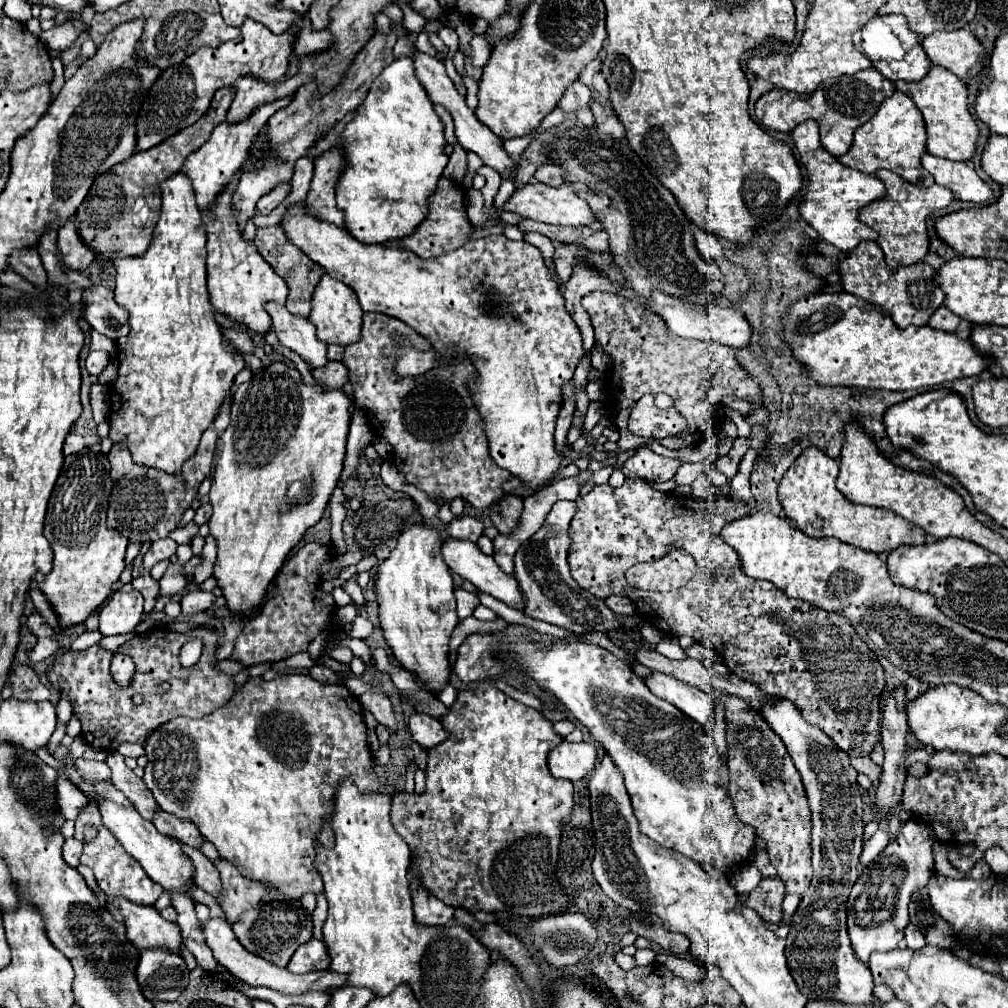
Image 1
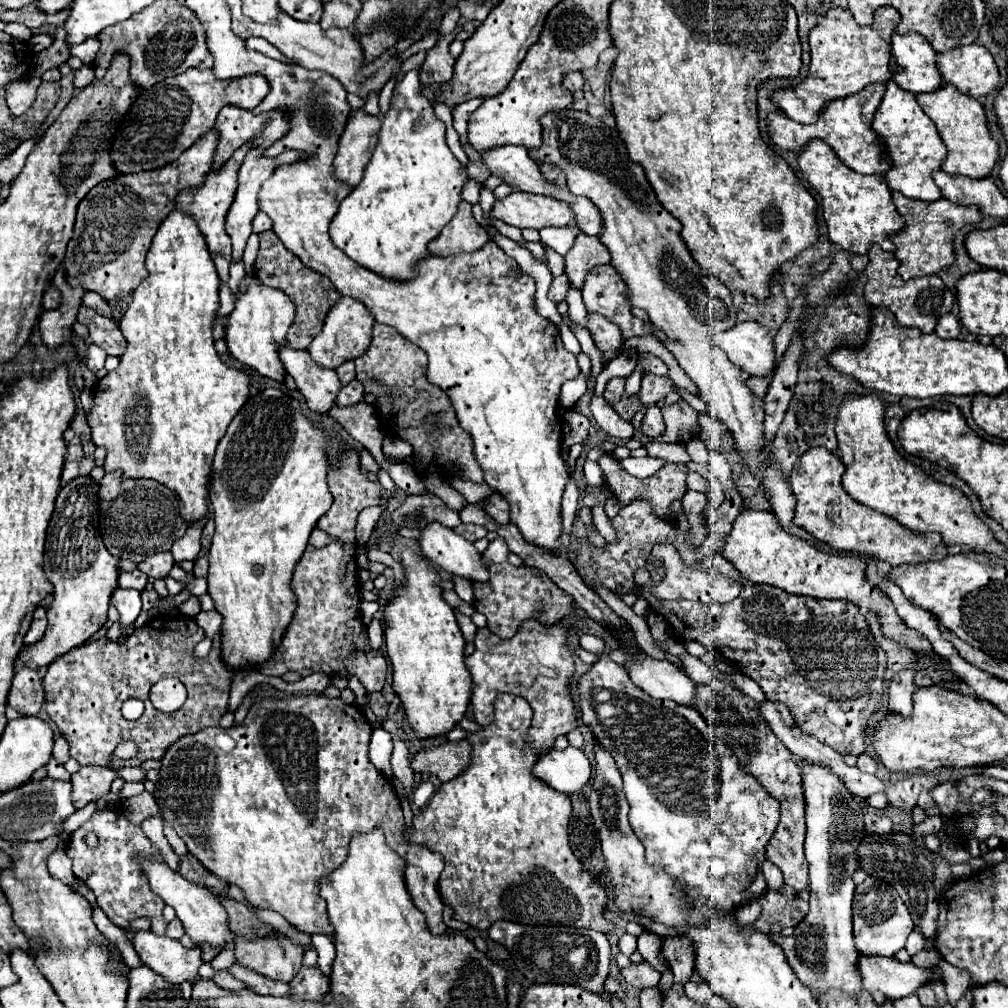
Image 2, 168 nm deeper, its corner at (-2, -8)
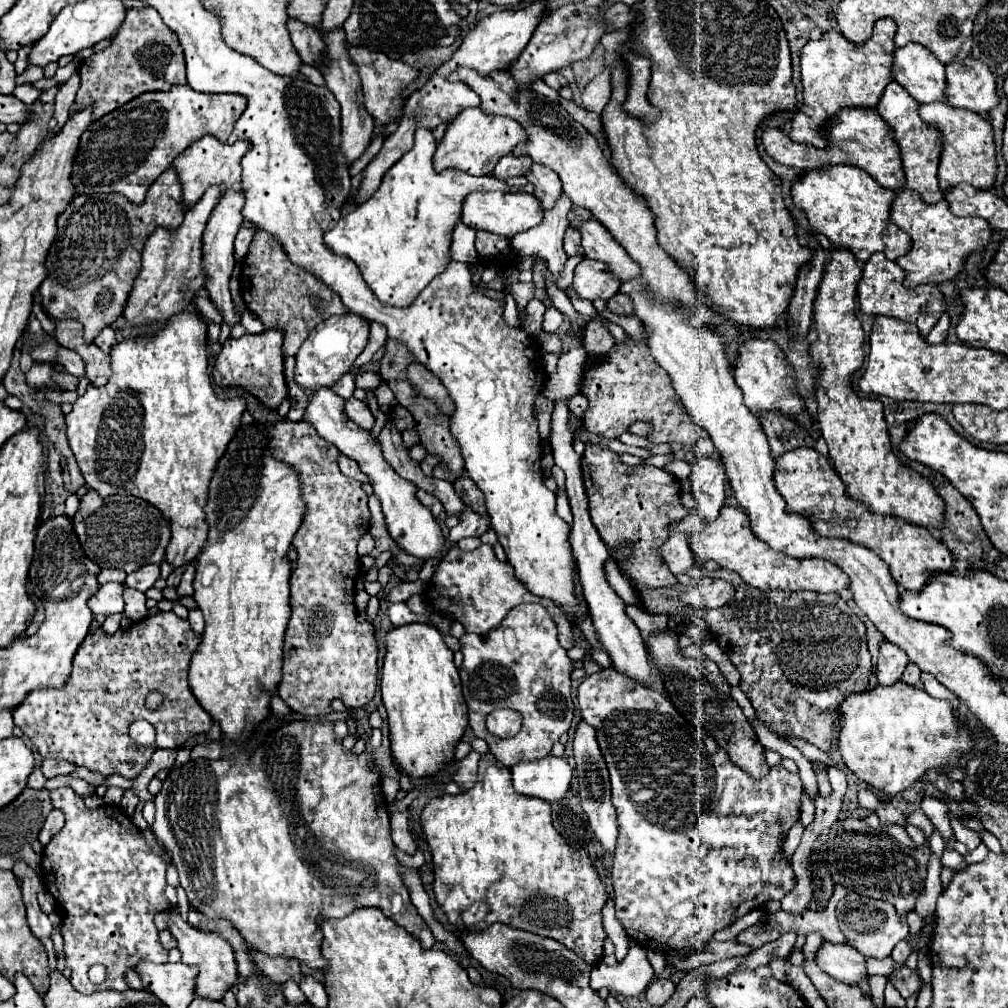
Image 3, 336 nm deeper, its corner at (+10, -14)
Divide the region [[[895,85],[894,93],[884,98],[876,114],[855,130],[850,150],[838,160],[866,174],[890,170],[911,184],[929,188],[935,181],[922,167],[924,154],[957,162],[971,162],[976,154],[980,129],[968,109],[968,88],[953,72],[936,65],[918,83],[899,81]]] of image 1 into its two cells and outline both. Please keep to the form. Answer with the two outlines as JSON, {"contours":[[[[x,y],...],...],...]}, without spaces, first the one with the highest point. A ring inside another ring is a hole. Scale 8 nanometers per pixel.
{"contours":[[[[933,65],[922,81],[899,81],[895,85],[895,90],[910,96],[922,112],[927,129],[927,153],[950,161],[971,162],[976,154],[980,129],[968,109],[968,88],[964,81],[944,67]]],[[[894,89],[894,93],[884,98],[876,114],[855,130],[850,150],[838,160],[860,172],[875,175],[881,169],[890,170],[904,180],[918,187],[933,186],[934,177],[922,167],[922,156],[927,154],[927,129],[924,117],[910,96]]]]}

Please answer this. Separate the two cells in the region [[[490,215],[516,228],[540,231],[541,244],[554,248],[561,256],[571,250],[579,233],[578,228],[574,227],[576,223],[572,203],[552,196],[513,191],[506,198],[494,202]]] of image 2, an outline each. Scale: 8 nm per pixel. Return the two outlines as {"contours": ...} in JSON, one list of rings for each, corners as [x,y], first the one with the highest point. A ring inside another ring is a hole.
{"contours":[[[[519,191],[494,202],[490,215],[520,229],[540,231],[546,227],[576,226],[572,203]]],[[[574,226],[546,227],[541,228],[539,233],[541,244],[554,248],[557,254],[564,256],[574,245],[579,230]]]]}

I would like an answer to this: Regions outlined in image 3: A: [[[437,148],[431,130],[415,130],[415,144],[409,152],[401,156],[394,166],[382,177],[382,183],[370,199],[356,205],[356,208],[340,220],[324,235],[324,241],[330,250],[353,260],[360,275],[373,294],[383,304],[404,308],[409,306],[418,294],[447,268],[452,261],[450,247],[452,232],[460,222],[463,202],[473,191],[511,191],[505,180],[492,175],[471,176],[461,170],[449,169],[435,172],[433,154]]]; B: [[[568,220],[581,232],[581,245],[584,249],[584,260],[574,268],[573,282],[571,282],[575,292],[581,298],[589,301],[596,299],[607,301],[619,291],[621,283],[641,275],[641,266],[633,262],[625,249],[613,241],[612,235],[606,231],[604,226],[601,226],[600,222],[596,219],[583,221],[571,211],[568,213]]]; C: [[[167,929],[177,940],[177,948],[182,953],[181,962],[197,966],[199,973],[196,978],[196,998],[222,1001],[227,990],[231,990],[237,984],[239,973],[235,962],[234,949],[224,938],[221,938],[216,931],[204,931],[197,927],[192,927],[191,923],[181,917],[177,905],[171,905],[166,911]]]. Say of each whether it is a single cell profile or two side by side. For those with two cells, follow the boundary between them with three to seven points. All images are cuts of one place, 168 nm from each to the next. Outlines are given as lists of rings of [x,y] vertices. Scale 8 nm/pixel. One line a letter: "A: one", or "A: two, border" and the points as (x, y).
A: one
B: two, border (585, 257), (603, 261), (620, 283)
C: one

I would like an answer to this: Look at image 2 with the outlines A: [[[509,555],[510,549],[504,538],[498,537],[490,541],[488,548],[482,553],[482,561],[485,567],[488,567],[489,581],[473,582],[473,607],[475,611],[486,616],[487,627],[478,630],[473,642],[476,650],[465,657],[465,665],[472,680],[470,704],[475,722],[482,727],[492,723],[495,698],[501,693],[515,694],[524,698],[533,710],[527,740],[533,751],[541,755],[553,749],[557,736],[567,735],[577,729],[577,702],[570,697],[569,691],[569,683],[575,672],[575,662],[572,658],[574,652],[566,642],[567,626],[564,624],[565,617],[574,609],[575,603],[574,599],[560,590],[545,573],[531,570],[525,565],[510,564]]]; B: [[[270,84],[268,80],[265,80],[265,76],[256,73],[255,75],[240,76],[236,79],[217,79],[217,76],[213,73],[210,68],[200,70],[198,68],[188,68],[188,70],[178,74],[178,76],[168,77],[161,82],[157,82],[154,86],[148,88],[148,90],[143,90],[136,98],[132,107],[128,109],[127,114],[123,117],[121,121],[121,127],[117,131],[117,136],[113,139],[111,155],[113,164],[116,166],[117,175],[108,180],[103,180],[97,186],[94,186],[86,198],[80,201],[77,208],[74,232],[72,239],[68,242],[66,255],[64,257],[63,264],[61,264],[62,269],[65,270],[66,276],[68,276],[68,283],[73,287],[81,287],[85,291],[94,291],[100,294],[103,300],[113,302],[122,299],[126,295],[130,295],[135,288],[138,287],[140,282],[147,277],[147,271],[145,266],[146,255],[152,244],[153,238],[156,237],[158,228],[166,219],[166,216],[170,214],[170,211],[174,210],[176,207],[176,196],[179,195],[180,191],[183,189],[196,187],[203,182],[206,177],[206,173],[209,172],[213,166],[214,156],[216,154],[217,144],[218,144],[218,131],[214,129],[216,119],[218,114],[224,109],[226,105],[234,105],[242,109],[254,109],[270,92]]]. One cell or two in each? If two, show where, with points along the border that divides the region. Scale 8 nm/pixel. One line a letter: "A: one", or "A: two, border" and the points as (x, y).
A: two, border (563, 622), (544, 625), (530, 618), (508, 638), (502, 638), (486, 627)
B: two, border (213, 128), (206, 131), (171, 162), (154, 169), (117, 173)

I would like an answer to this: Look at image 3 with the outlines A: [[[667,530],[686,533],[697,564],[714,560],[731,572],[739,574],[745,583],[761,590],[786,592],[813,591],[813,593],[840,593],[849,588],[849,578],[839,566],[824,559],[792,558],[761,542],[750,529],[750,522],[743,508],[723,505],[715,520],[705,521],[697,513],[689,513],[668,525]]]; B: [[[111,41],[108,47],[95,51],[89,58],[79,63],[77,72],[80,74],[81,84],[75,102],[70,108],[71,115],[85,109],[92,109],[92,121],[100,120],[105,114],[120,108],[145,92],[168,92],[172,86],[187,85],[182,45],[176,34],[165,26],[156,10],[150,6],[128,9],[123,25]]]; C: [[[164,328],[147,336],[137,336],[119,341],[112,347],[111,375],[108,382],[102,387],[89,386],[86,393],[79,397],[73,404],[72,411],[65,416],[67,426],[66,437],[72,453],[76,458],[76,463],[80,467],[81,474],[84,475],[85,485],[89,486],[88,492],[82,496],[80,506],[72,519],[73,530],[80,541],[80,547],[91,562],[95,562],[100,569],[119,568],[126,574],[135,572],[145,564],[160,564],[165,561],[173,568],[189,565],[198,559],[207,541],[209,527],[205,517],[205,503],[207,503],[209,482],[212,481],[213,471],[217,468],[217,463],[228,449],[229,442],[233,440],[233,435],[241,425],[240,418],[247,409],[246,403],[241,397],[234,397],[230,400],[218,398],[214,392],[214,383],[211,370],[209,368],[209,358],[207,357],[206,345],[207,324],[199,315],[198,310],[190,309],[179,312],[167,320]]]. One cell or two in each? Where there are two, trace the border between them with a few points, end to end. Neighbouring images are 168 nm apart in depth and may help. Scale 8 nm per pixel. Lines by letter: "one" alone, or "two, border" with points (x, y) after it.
A: one
B: one
C: two, border (89, 489), (104, 497), (129, 494), (151, 503), (162, 514), (169, 530), (163, 560)

